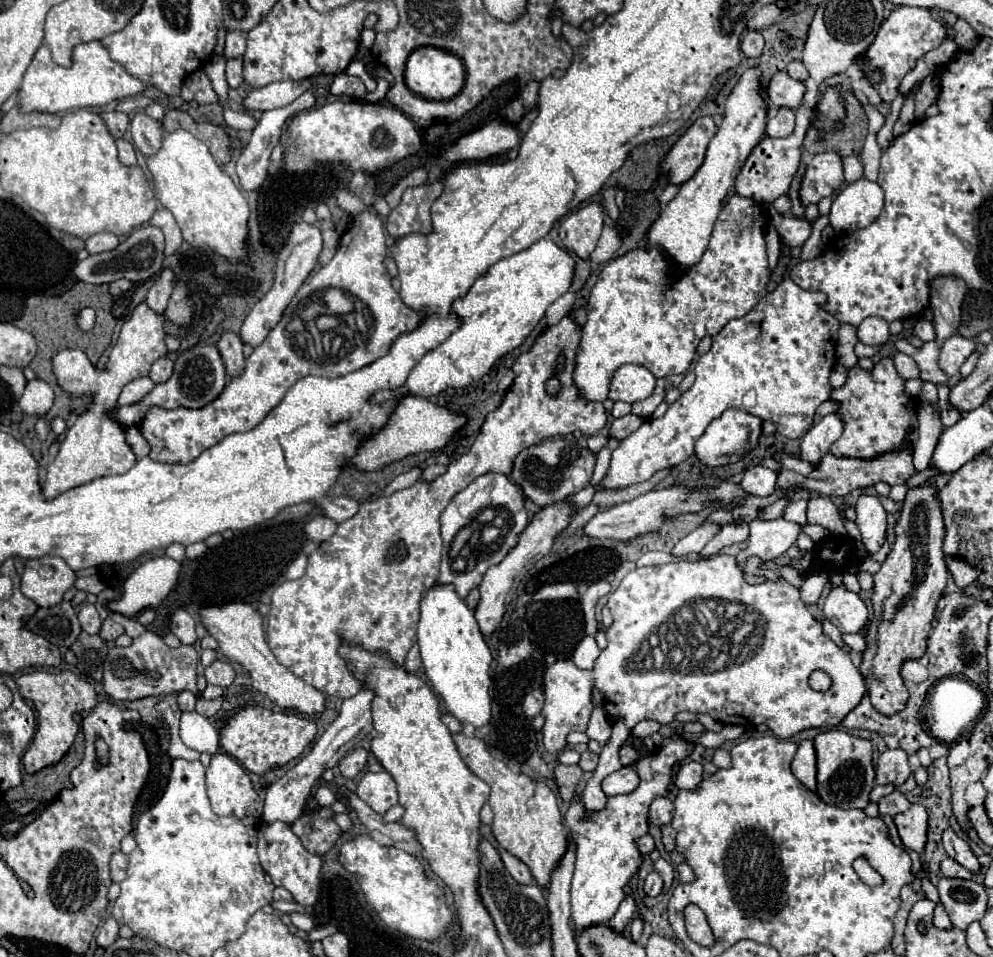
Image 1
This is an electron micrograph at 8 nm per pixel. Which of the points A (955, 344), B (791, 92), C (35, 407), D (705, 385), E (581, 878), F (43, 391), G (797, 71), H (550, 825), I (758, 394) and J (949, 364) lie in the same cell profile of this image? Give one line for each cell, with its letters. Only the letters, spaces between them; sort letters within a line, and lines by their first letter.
A J
B
C F
D I
E
G
H

